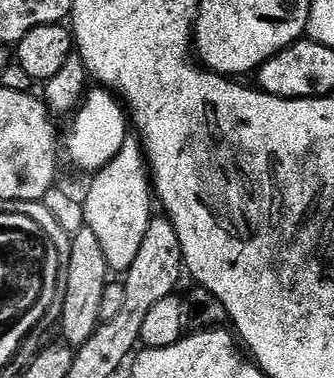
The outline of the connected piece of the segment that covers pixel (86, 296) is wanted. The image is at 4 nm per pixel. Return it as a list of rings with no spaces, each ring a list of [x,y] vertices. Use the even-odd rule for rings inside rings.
[[[79,229],[70,235],[71,255],[69,266],[65,268],[67,285],[60,295],[60,328],[62,335],[71,348],[82,347],[100,324],[100,301],[108,282],[106,258],[96,241],[96,233]],[[62,303],[62,305],[61,305]]]

